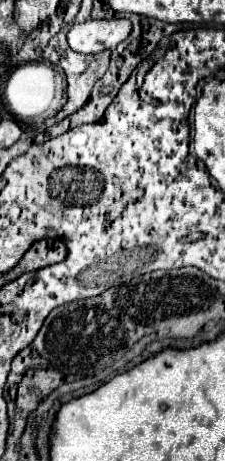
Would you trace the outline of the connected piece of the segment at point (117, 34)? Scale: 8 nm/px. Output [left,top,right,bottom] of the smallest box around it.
[67,19,131,53]

